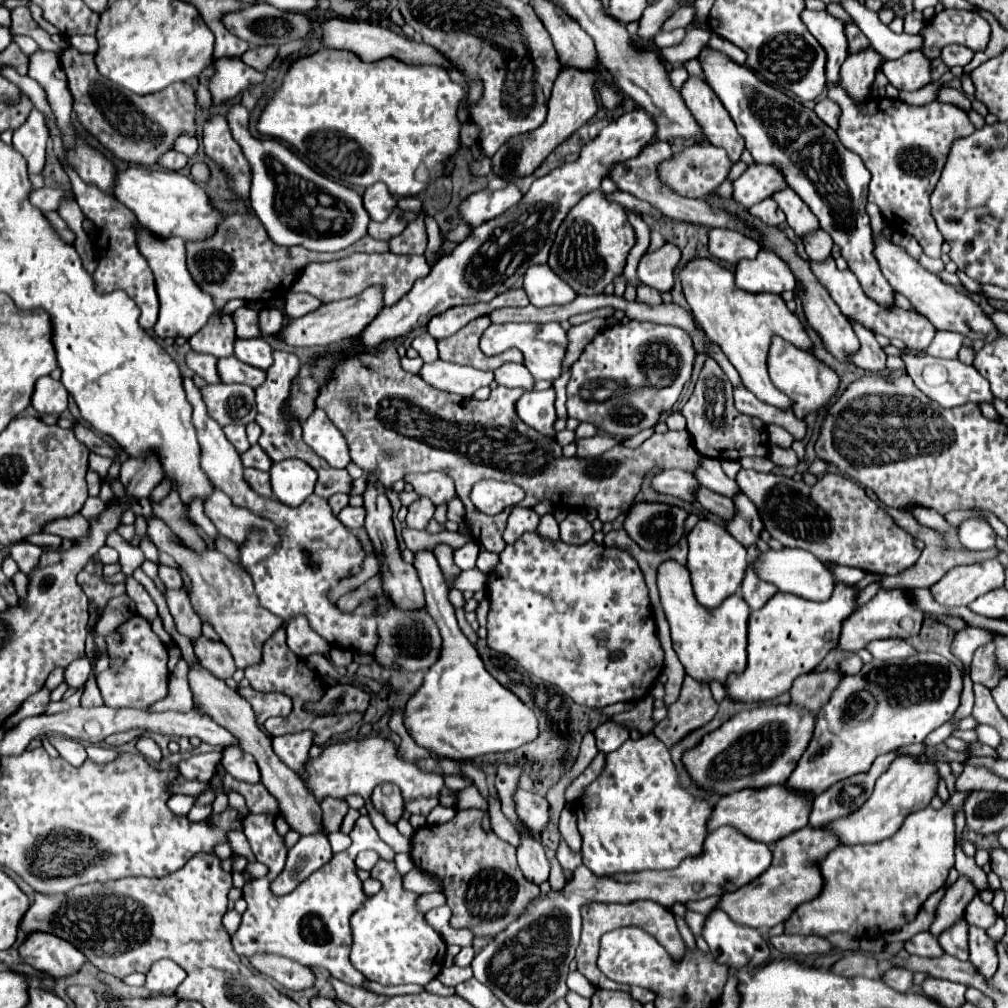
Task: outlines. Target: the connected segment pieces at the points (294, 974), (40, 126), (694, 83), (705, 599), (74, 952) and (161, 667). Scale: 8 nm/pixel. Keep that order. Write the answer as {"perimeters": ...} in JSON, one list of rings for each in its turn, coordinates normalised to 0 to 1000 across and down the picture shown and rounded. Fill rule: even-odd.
{"perimeters":[[[[252,947],[248,955],[262,965],[264,969],[270,969],[274,975],[284,979],[286,983],[302,983],[312,979],[313,967],[308,959],[300,955],[292,955],[290,951],[276,949],[276,947]]],[[[32,108],[28,120],[16,128],[12,136],[12,146],[28,160],[28,172],[42,172],[46,140],[48,128],[44,124],[44,116],[38,108]]],[[[683,76],[677,84],[677,96],[683,102],[687,114],[700,130],[700,138],[706,144],[720,148],[724,158],[730,162],[734,158],[738,142],[728,126],[728,120],[724,118],[724,114],[720,114],[720,108],[716,106],[704,84],[694,76]]],[[[704,515],[692,517],[692,521],[683,531],[683,566],[687,572],[687,582],[694,600],[708,604],[712,602],[722,590],[730,588],[740,568],[740,545],[718,525]]],[[[44,924],[26,928],[24,936],[18,939],[18,947],[36,963],[52,969],[65,969],[85,953],[85,949],[71,936]]],[[[133,610],[117,620],[115,628],[119,630],[119,650],[113,654],[119,656],[119,660],[111,658],[105,666],[95,670],[97,684],[107,701],[133,701],[145,705],[167,689],[167,642],[151,626],[151,618],[141,610]]]]}

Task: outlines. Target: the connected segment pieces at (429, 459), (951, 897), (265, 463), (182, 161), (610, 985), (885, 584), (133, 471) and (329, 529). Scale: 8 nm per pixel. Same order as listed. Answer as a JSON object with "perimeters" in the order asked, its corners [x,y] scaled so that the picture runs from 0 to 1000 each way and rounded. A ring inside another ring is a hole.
{"perimeters":[[[[381,344],[381,346],[373,348],[373,350],[357,350],[355,354],[341,358],[341,360],[333,366],[331,376],[327,376],[325,384],[323,384],[323,386],[317,390],[317,394],[313,396],[313,404],[319,406],[319,408],[323,408],[323,412],[331,418],[331,422],[333,422],[335,426],[341,428],[341,432],[343,432],[343,436],[345,436],[345,441],[347,441],[347,453],[349,453],[349,457],[351,457],[363,471],[373,471],[375,477],[381,479],[381,483],[389,483],[393,477],[401,475],[401,473],[407,471],[407,469],[440,467],[440,469],[444,469],[444,471],[450,475],[454,493],[460,497],[460,503],[462,503],[462,505],[470,505],[470,501],[468,501],[468,497],[466,497],[466,483],[470,483],[472,477],[476,477],[476,475],[500,475],[500,477],[506,477],[506,479],[516,481],[518,485],[524,485],[524,489],[522,489],[522,493],[520,493],[520,497],[518,497],[518,503],[530,503],[530,501],[534,501],[534,499],[538,499],[538,497],[548,497],[550,503],[567,505],[567,507],[577,507],[577,505],[587,503],[587,505],[593,507],[595,515],[601,519],[601,517],[609,517],[613,511],[617,511],[619,507],[623,507],[623,503],[627,501],[629,493],[635,489],[635,481],[637,481],[639,473],[641,473],[645,467],[649,467],[649,465],[679,465],[679,467],[688,467],[688,465],[692,465],[692,459],[696,457],[696,451],[688,445],[683,428],[649,430],[645,436],[641,436],[641,438],[639,438],[635,443],[631,443],[631,445],[613,441],[613,443],[601,447],[597,453],[589,453],[589,455],[585,455],[585,453],[581,453],[581,455],[579,455],[579,453],[560,453],[560,451],[558,451],[558,443],[554,441],[554,438],[552,438],[550,434],[538,432],[538,430],[530,428],[528,424],[524,424],[522,420],[518,420],[518,418],[514,416],[512,398],[518,394],[518,390],[520,390],[520,386],[492,384],[492,386],[488,386],[486,394],[480,396],[480,398],[470,396],[470,394],[460,394],[460,396],[458,396],[456,392],[448,392],[448,390],[440,390],[440,388],[431,386],[431,384],[425,382],[417,372],[411,372],[411,370],[401,368],[399,362],[397,362],[397,354],[395,354],[393,346],[391,346],[391,344]]],[[[952,868],[937,886],[931,904],[929,904],[929,914],[925,916],[923,924],[927,928],[931,928],[933,924],[937,924],[938,920],[942,920],[942,916],[948,916],[954,908],[958,898],[962,896],[962,892],[970,886],[970,882],[966,880],[964,872],[958,868]]],[[[250,441],[246,447],[242,447],[240,451],[240,461],[242,463],[250,463],[250,465],[258,465],[258,467],[268,467],[268,453],[260,447],[258,441]]],[[[167,150],[167,154],[161,156],[161,166],[167,170],[179,170],[185,166],[185,162],[187,162],[187,156],[177,150]]],[[[645,892],[641,894],[627,894],[627,896],[581,896],[577,900],[577,934],[571,941],[571,955],[573,955],[573,963],[583,969],[583,973],[589,979],[595,981],[613,981],[613,983],[621,983],[625,989],[633,991],[637,997],[643,993],[651,991],[651,985],[647,981],[639,981],[639,979],[629,979],[629,977],[617,977],[617,975],[609,975],[607,971],[603,971],[591,957],[593,953],[593,943],[595,943],[595,930],[603,924],[609,924],[613,920],[635,920],[637,924],[649,928],[649,932],[663,943],[663,947],[669,951],[669,955],[673,955],[677,951],[679,945],[679,934],[671,922],[671,914],[665,902],[657,900],[655,896],[649,896]]],[[[879,505],[879,507],[881,507],[881,511],[883,511],[883,513],[887,513],[887,517],[889,517],[893,523],[897,523],[897,527],[901,527],[901,529],[903,529],[903,531],[907,531],[909,535],[917,537],[917,539],[919,539],[919,543],[917,543],[917,547],[915,547],[913,555],[907,559],[907,563],[899,564],[895,570],[877,572],[873,576],[873,584],[875,585],[881,586],[881,584],[925,582],[925,580],[927,580],[927,576],[935,574],[935,570],[937,570],[938,566],[942,566],[944,563],[948,563],[948,561],[960,561],[960,559],[966,559],[966,557],[976,557],[976,555],[984,555],[984,553],[988,553],[988,545],[984,545],[984,547],[970,547],[970,549],[966,549],[966,547],[944,547],[944,545],[940,545],[940,543],[938,543],[938,539],[937,539],[937,535],[933,533],[933,529],[931,529],[931,527],[911,521],[911,519],[909,519],[909,515],[907,515],[903,509],[897,509],[897,507],[891,507],[891,505]]],[[[127,455],[119,465],[119,477],[129,493],[147,493],[151,485],[161,477],[161,465],[153,455],[141,459],[139,455]]],[[[308,491],[300,501],[286,503],[278,499],[276,495],[262,495],[250,499],[250,505],[262,513],[270,515],[276,521],[276,531],[262,529],[262,527],[250,527],[246,531],[246,537],[238,543],[240,561],[250,570],[256,594],[260,602],[276,610],[280,616],[288,616],[294,610],[302,610],[308,618],[308,622],[319,630],[327,640],[339,642],[339,644],[357,644],[363,648],[369,648],[373,642],[373,614],[363,612],[363,608],[373,608],[371,598],[357,600],[351,608],[339,608],[335,606],[325,594],[323,586],[333,580],[337,574],[345,572],[349,564],[361,555],[361,547],[357,543],[357,537],[333,515],[329,509],[325,497],[315,491]],[[290,533],[304,535],[290,537]],[[298,545],[308,545],[312,557],[315,557],[315,564],[306,564],[298,561]]]]}

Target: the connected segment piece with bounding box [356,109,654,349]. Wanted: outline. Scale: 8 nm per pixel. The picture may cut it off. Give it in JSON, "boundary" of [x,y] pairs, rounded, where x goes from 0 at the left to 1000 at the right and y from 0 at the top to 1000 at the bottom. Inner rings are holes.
{"boundary":[[[629,108],[607,120],[593,132],[591,138],[577,146],[571,160],[560,162],[544,174],[532,178],[524,191],[518,195],[518,201],[506,205],[506,209],[478,221],[476,225],[470,225],[468,231],[458,241],[454,241],[448,251],[440,253],[429,265],[425,275],[411,281],[407,291],[403,291],[389,305],[381,305],[355,332],[353,342],[373,346],[387,336],[405,332],[417,324],[425,324],[427,316],[435,311],[440,311],[444,305],[486,299],[492,293],[508,287],[526,263],[544,259],[544,249],[563,209],[581,191],[593,188],[597,178],[609,168],[611,162],[619,162],[631,156],[647,138],[647,134],[649,120],[637,108]]]}

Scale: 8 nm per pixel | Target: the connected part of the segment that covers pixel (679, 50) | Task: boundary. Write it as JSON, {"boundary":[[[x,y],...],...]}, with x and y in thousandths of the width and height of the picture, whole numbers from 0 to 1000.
{"boundary":[[[687,29],[681,33],[681,37],[675,45],[657,49],[657,59],[667,64],[688,59],[688,57],[692,57],[692,51],[696,49],[696,45],[700,45],[704,41],[704,37],[706,37],[704,29]]]}

